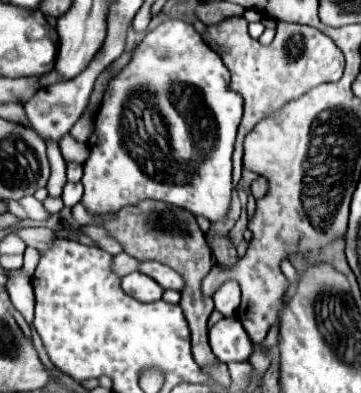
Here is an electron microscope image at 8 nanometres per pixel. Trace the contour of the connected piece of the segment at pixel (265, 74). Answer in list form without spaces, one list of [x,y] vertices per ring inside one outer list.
[[[242,16],[224,18],[218,24],[206,26],[204,30],[204,42],[214,48],[214,52],[224,60],[226,68],[232,74],[230,88],[240,92],[244,98],[244,118],[238,128],[236,138],[236,150],[234,150],[234,186],[238,186],[242,176],[242,142],[244,136],[270,112],[276,112],[282,104],[288,104],[290,100],[296,100],[306,90],[314,88],[322,82],[336,82],[342,76],[344,70],[344,56],[334,44],[332,38],[328,38],[324,32],[302,26],[302,24],[290,24],[280,22],[276,28],[276,36],[272,44],[264,46],[258,40],[254,40],[248,34],[248,22]]]

